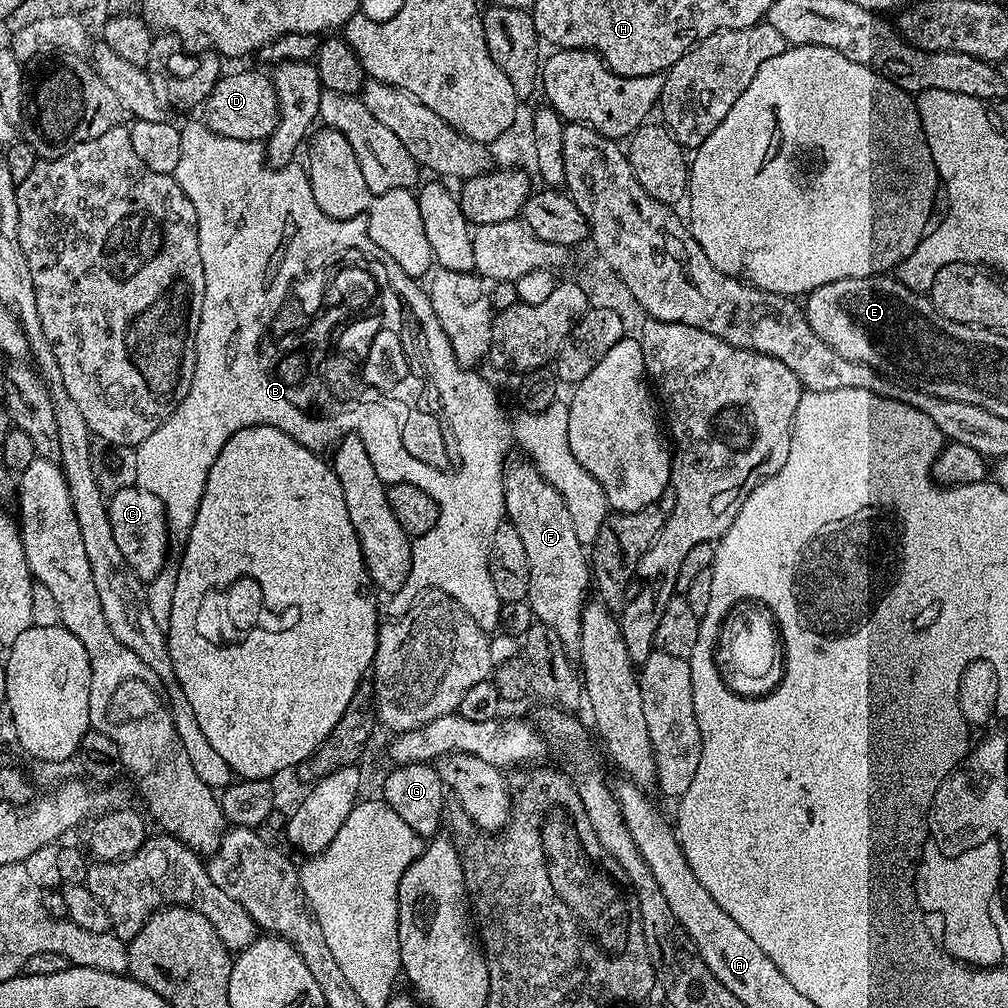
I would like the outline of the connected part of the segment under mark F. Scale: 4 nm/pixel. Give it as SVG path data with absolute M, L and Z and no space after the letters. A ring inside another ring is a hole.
M520 458L517 464L509 463L504 473L504 514L507 523L518 530L530 562L527 602L533 617L550 626L565 648L579 649L580 615L589 599L588 588L590 592L590 560L574 530L574 518L570 518L562 494L554 490L535 464Z

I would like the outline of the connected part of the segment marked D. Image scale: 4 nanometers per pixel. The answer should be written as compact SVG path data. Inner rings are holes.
M232 72L221 75L202 105L202 122L214 134L239 140L267 141L280 117L278 94L271 79L260 72Z

